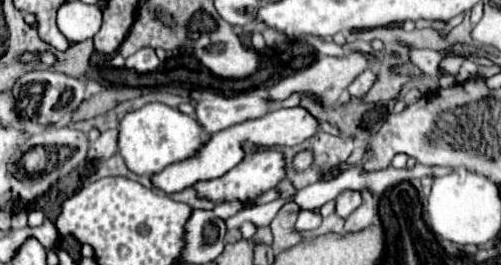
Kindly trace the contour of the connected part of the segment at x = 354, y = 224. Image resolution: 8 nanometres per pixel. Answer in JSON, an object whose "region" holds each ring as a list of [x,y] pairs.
{"region":[[[363,191],[363,203],[345,219],[345,231],[361,231],[371,225],[375,215],[375,203],[373,195],[369,191]]]}

